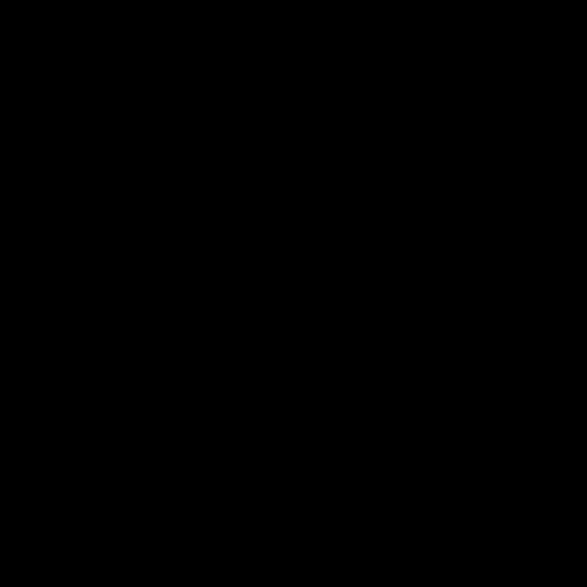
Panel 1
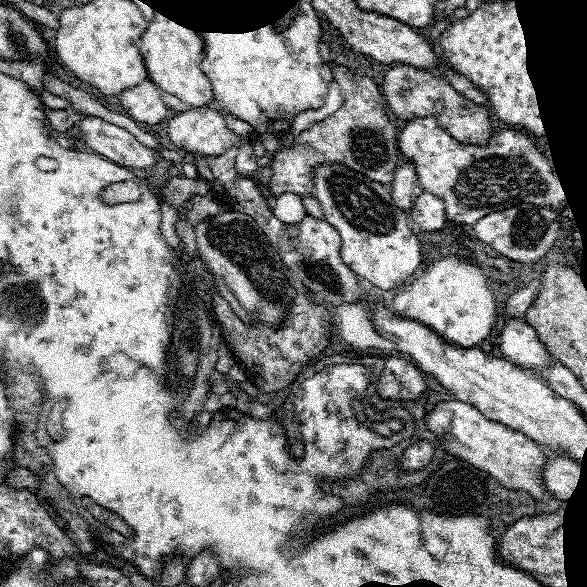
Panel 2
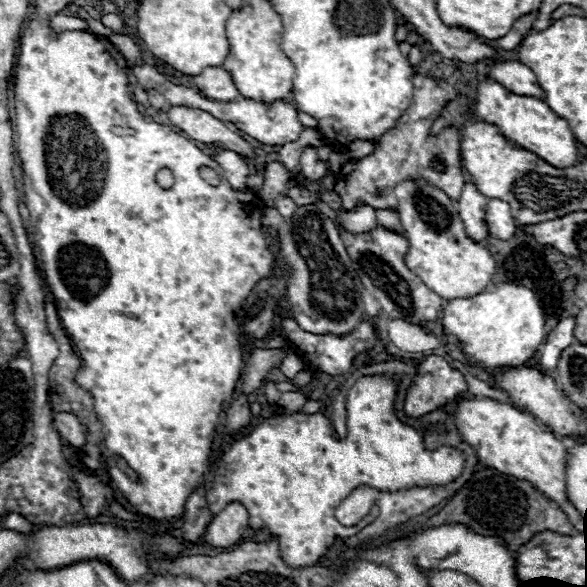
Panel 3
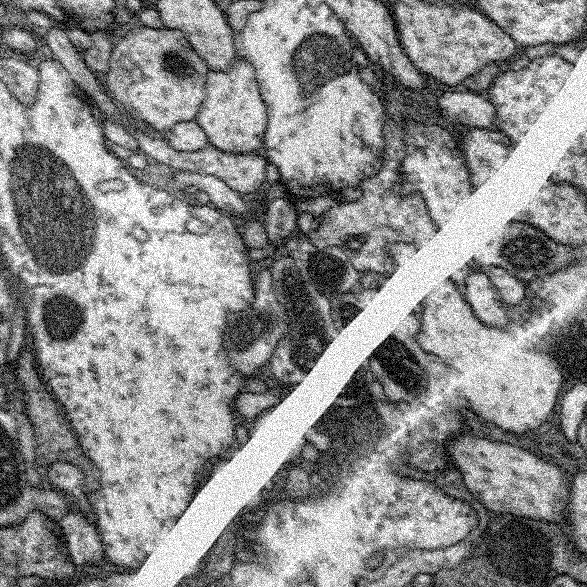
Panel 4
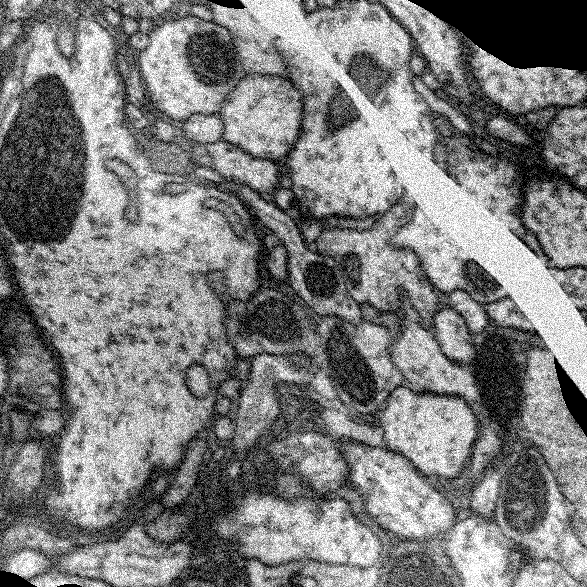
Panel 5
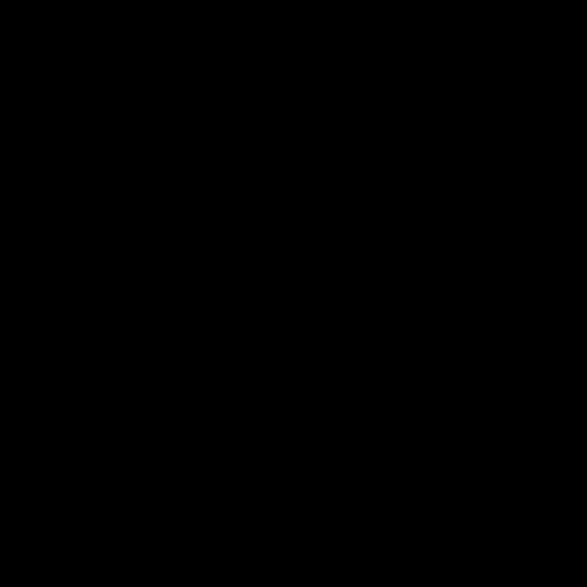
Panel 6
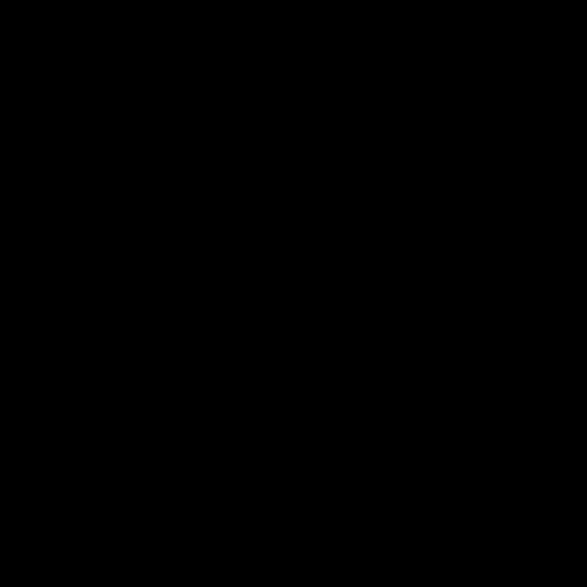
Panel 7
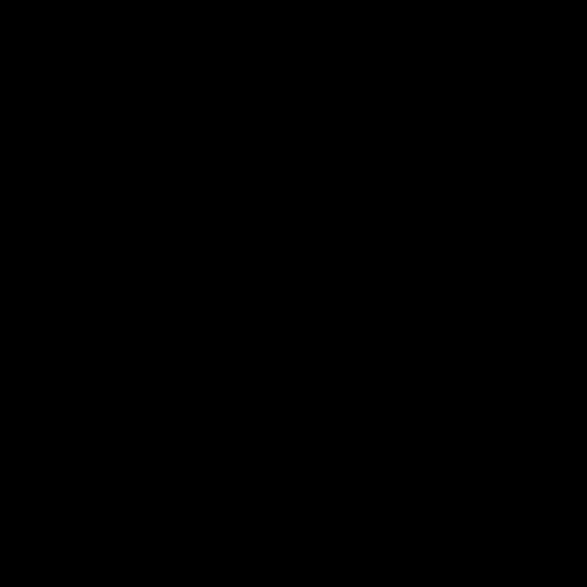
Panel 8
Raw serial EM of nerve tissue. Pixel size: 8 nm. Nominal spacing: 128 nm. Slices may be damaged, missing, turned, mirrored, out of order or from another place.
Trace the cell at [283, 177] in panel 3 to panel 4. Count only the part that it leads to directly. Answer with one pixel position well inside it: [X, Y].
[254, 237]

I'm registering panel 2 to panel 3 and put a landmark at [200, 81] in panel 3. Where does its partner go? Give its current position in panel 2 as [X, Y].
[121, 105]

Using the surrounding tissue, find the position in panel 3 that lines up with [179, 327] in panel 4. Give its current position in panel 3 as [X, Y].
[200, 282]

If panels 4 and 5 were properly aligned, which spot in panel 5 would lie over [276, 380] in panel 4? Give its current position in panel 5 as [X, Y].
[259, 375]

